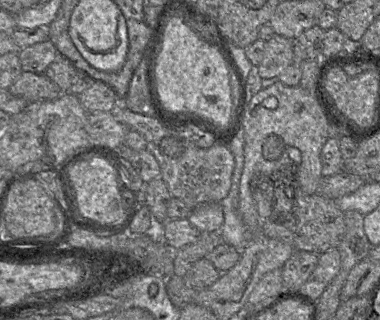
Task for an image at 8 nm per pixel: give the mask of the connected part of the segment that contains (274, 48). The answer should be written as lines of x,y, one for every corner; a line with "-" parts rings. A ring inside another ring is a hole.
275,34
265,42
264,57
258,66
262,79
278,77
296,62
292,40

